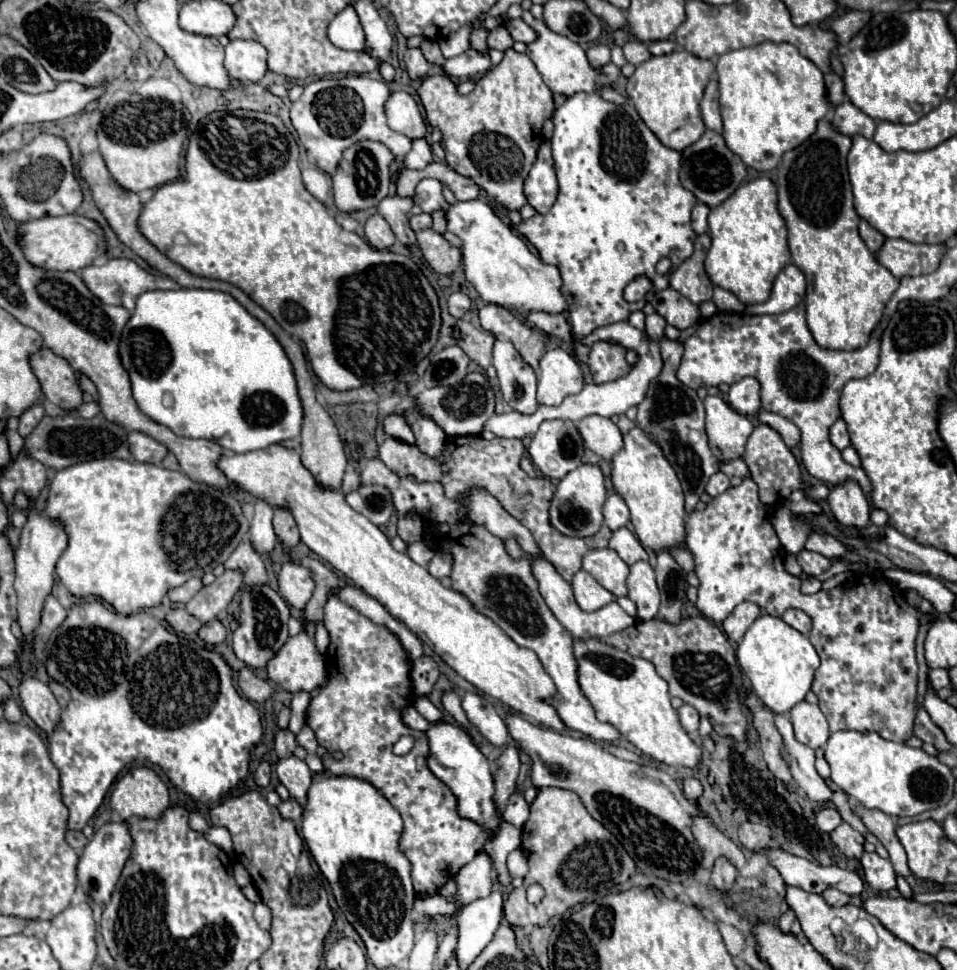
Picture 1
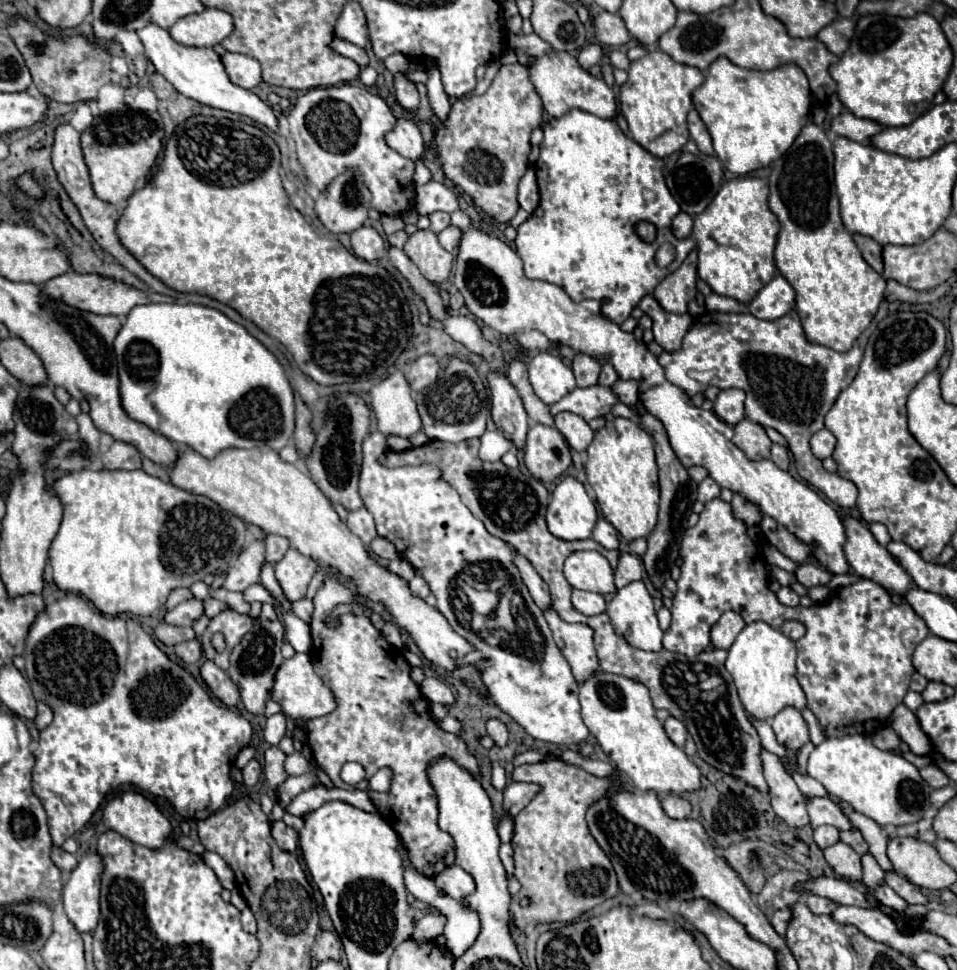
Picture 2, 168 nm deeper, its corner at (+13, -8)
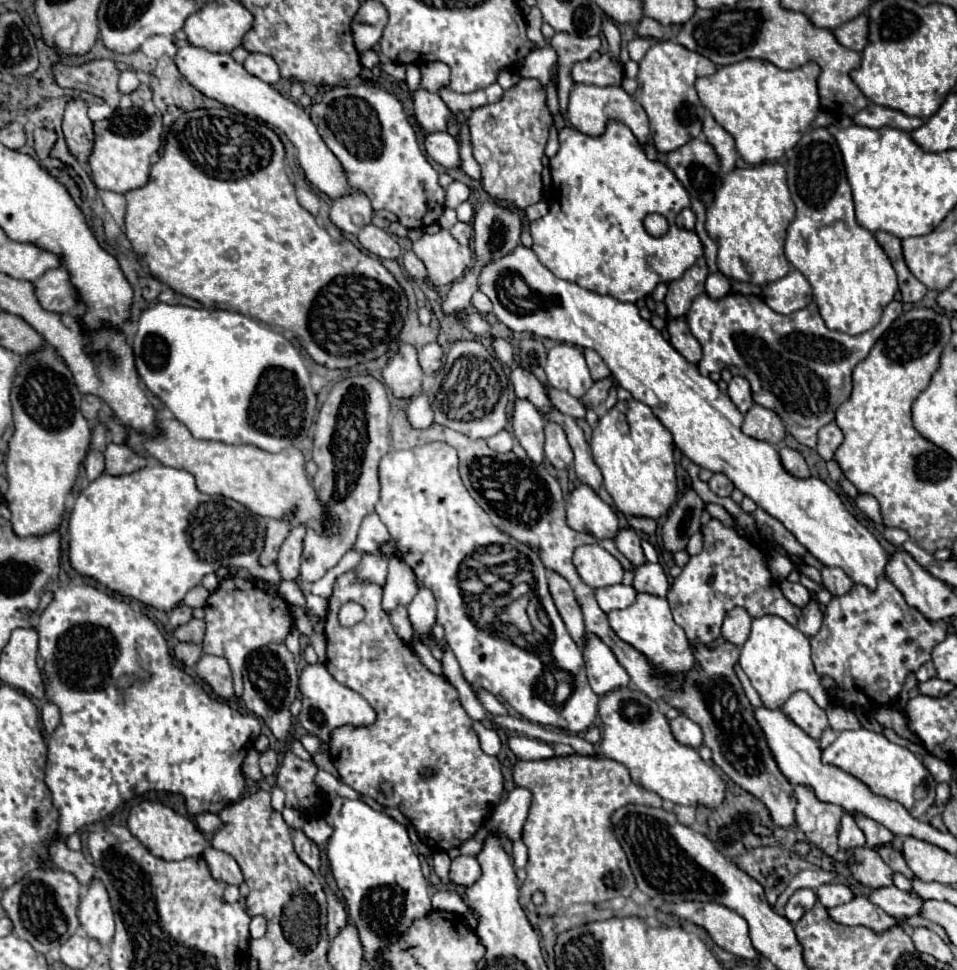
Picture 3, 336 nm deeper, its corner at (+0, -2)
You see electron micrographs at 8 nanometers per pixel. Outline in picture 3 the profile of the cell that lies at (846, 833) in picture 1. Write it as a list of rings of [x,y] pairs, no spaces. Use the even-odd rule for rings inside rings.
[[[862,846],[862,848],[854,848],[850,850],[854,854],[852,858],[852,876],[868,886],[868,888],[884,888],[884,886],[892,886],[892,876],[894,872],[890,870],[890,866],[880,858],[880,854],[868,846]]]

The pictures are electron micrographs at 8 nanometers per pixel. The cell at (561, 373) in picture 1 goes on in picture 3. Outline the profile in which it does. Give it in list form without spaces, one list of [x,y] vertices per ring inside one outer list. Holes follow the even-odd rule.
[[[558,344],[550,348],[546,362],[548,384],[556,390],[566,390],[574,398],[582,398],[594,384],[584,354],[574,344]]]

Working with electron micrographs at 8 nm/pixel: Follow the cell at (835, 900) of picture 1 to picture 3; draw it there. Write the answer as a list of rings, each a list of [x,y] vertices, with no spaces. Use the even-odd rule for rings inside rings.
[[[822,884],[818,890],[818,900],[822,906],[826,908],[834,908],[834,906],[840,906],[840,904],[846,904],[854,898],[852,890],[844,884]]]

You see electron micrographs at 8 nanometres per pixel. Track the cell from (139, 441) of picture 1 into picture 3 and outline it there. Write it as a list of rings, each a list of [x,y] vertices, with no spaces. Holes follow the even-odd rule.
[[[108,444],[104,450],[104,464],[106,464],[106,474],[110,476],[122,476],[130,474],[134,470],[140,470],[146,466],[146,458],[138,456],[134,450],[130,450],[124,444]]]

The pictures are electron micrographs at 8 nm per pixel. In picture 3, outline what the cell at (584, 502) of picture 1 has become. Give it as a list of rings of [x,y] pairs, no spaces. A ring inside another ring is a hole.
[[[580,484],[570,494],[566,514],[574,530],[594,534],[594,538],[614,538],[620,530],[616,512],[586,484]]]

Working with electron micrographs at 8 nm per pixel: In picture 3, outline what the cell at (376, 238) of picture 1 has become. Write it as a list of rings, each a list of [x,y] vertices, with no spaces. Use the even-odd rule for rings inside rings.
[[[368,224],[358,232],[358,242],[370,254],[376,254],[382,260],[396,260],[400,256],[400,246],[396,244],[394,236],[374,224]]]

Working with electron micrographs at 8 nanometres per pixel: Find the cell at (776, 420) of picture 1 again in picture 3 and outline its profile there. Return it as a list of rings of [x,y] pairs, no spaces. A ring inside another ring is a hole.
[[[780,448],[780,462],[786,472],[790,472],[796,478],[810,478],[810,470],[802,458],[800,452],[792,448]]]

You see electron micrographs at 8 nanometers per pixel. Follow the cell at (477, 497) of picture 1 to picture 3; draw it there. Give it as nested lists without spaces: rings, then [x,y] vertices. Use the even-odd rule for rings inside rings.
[[[548,572],[548,584],[550,584],[550,594],[554,598],[554,604],[572,636],[572,640],[584,648],[586,646],[586,626],[584,626],[584,618],[582,618],[582,610],[576,602],[574,590],[570,588],[570,584],[556,572]]]

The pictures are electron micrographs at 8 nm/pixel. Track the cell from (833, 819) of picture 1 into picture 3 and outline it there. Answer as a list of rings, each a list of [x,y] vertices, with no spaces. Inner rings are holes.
[[[844,814],[844,816],[842,816],[842,826],[840,826],[840,834],[838,834],[838,844],[840,844],[840,848],[844,848],[844,850],[848,850],[848,848],[858,848],[858,846],[864,846],[864,844],[866,844],[862,830],[858,828],[858,824],[854,822],[854,818],[852,818],[850,814]]]

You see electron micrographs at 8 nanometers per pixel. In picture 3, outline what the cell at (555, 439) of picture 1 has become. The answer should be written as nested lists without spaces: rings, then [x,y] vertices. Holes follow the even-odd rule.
[[[546,422],[546,460],[556,468],[556,470],[564,470],[572,464],[574,454],[572,448],[566,440],[566,434],[562,430],[562,426],[558,426],[556,422]]]

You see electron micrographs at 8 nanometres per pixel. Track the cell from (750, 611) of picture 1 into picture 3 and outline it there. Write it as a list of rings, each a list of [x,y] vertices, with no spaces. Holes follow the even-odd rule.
[[[734,608],[726,614],[722,624],[722,636],[726,642],[732,642],[734,646],[742,646],[750,636],[750,624],[752,618],[744,608]]]

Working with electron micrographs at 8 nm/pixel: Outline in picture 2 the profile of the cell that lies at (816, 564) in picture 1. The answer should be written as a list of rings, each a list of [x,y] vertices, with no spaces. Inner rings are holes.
[[[805,562],[805,564],[799,564],[799,566],[797,566],[797,570],[795,570],[795,578],[797,578],[805,588],[813,588],[813,586],[827,584],[829,578],[831,578],[831,574],[829,574],[823,566]]]

